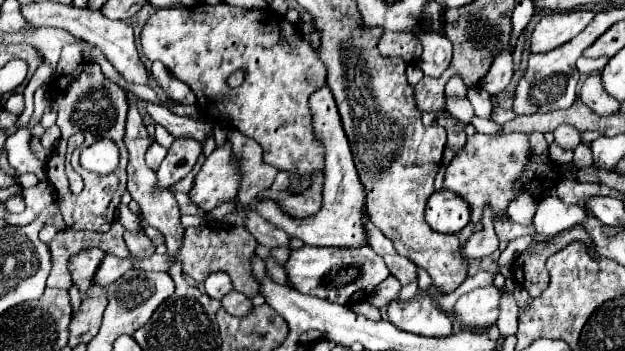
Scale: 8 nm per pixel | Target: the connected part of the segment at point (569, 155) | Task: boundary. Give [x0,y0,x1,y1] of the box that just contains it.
[550,142,574,164]

